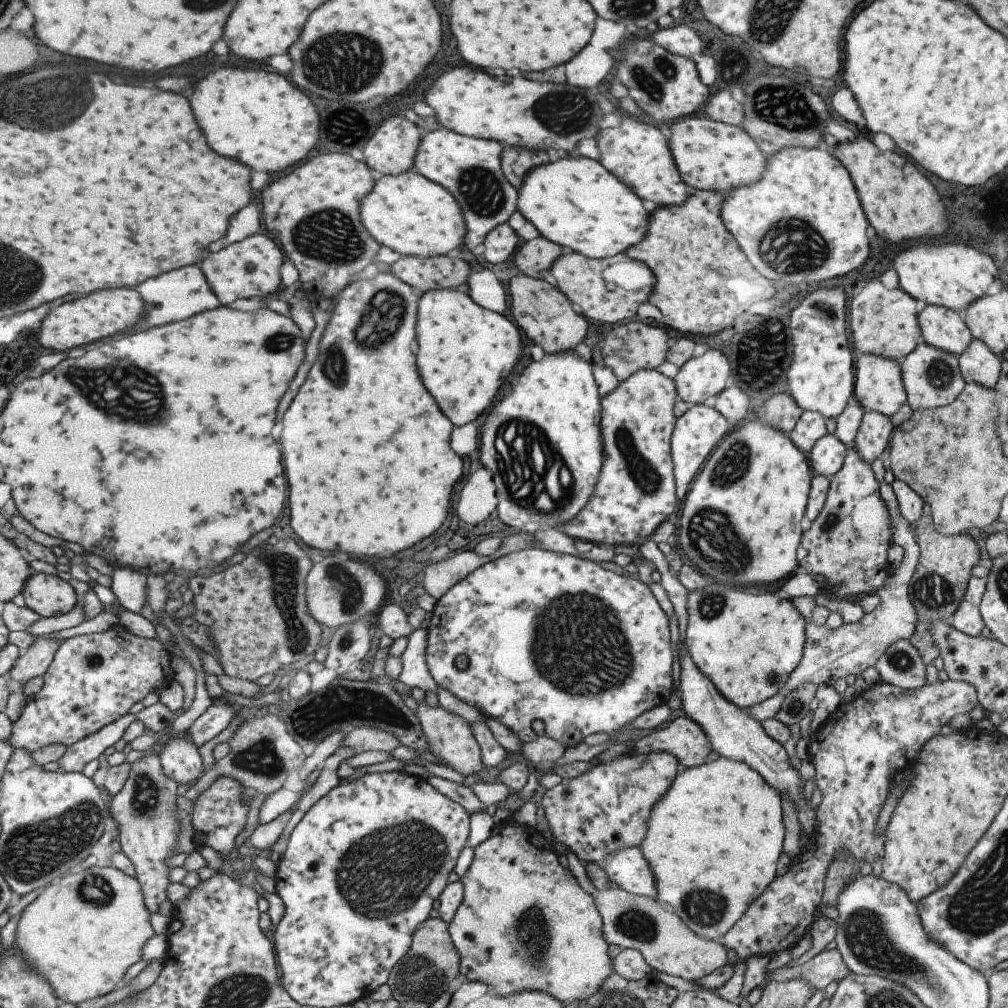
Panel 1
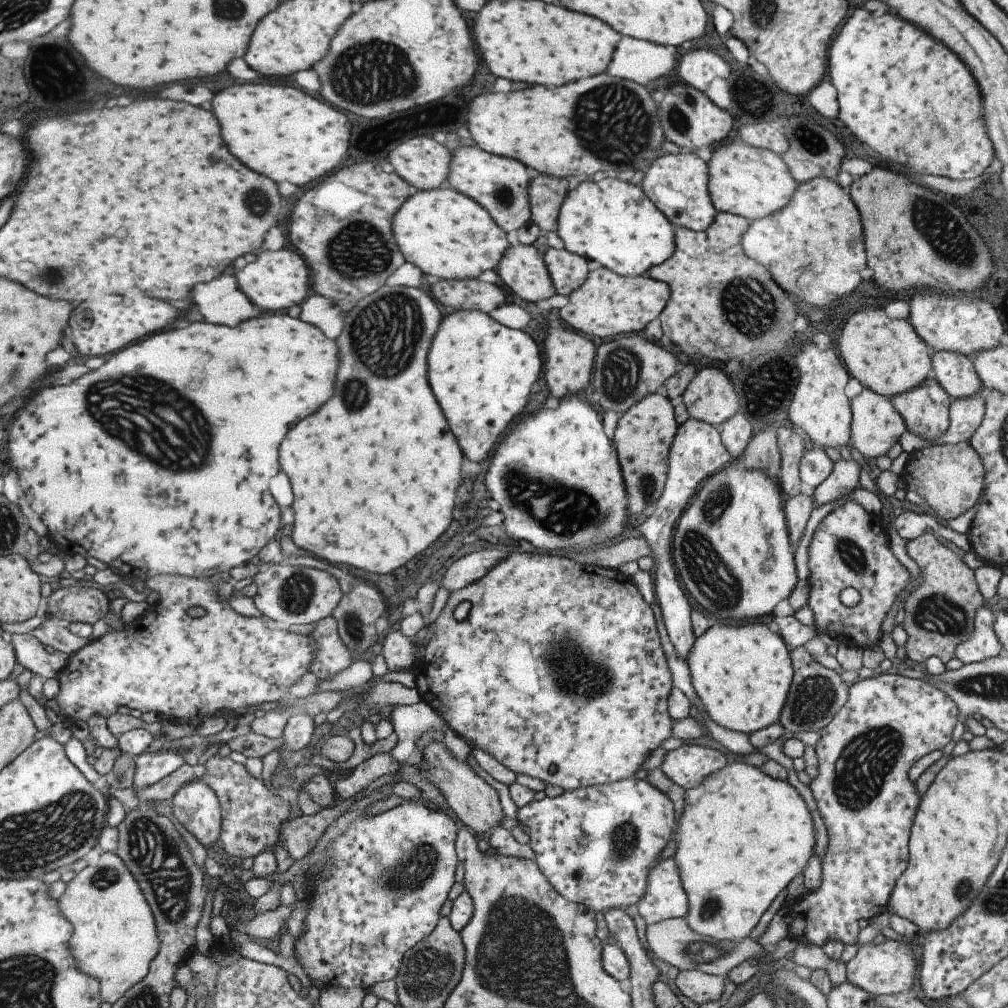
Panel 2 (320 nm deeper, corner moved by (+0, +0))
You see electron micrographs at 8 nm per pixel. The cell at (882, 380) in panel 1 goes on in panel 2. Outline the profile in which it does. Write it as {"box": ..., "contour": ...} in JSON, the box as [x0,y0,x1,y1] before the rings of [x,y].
{"box":[850,387,906,458],"contour":[[[863,387],[850,402],[852,414],[850,420],[850,446],[855,448],[863,458],[877,458],[886,456],[887,451],[899,436],[906,430],[903,419],[893,408],[890,399],[875,394],[871,389]]]}

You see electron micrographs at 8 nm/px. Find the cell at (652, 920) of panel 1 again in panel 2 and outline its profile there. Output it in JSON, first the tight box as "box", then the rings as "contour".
{"box":[674,969,723,1005],"contour":[[[697,969],[678,970],[674,984],[685,998],[689,998],[697,1005],[718,1001],[723,991],[723,978]]]}

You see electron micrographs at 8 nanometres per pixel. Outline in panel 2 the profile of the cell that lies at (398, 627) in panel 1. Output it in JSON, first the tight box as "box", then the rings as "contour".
{"box":[381,630,414,671],"contour":[[[400,630],[393,631],[384,638],[381,644],[381,656],[390,671],[412,668],[414,663],[414,644]]]}

